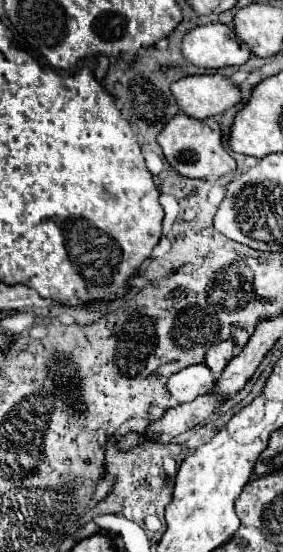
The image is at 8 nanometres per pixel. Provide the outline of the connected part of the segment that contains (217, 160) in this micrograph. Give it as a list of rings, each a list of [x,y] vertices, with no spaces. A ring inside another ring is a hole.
[[[177,113],[157,139],[159,139],[159,145],[161,145],[167,161],[171,163],[171,167],[177,169],[185,177],[215,181],[221,175],[235,171],[235,167],[237,167],[235,159],[227,153],[227,149],[223,145],[223,131],[221,131],[219,123],[217,123],[217,129],[213,129],[205,121],[197,121],[185,113]]]

